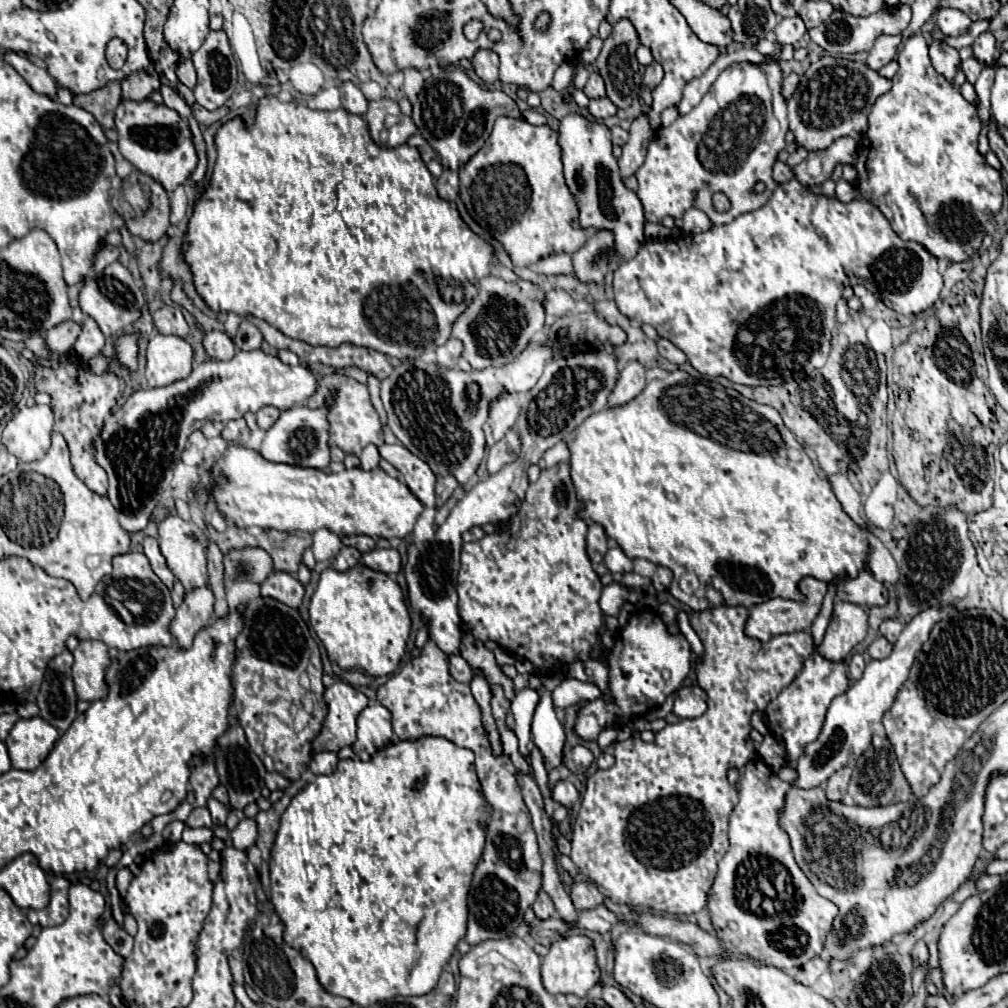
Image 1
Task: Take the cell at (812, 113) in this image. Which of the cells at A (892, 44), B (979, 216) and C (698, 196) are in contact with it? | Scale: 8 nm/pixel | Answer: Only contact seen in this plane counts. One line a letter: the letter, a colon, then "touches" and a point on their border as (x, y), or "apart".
A: touches (870, 67)
B: touches (872, 107)
C: touches (786, 116)

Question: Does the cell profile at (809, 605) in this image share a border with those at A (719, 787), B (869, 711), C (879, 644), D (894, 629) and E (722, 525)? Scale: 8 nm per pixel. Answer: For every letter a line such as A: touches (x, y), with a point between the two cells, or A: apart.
A: touches (771, 636)
B: apart
C: apart
D: apart
E: touches (802, 594)

